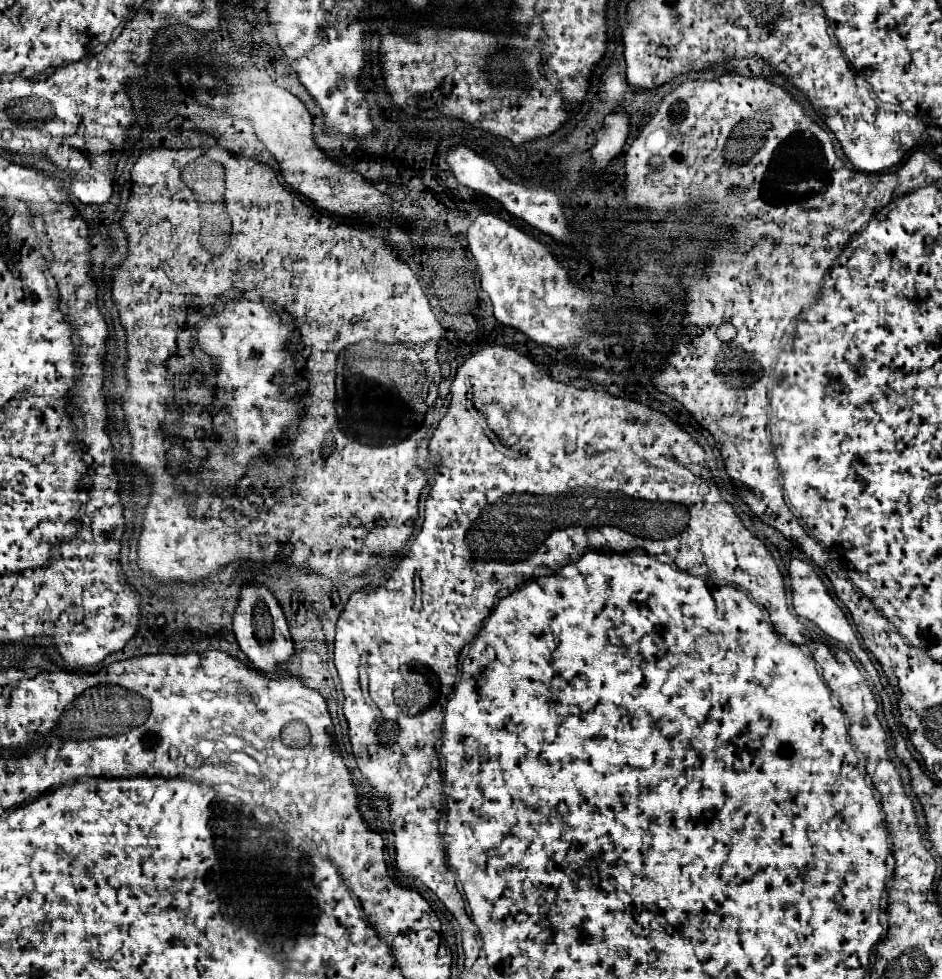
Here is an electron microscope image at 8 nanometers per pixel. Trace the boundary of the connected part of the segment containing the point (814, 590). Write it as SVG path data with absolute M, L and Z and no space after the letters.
M792 559L788 571L790 571L790 581L792 581L792 603L794 603L796 615L814 621L828 637L832 637L832 639L836 639L848 647L856 639L856 635L854 635L848 619L846 619L844 611L834 603L834 599L830 597L828 589L822 583L822 579L814 571L814 567L804 559Z

